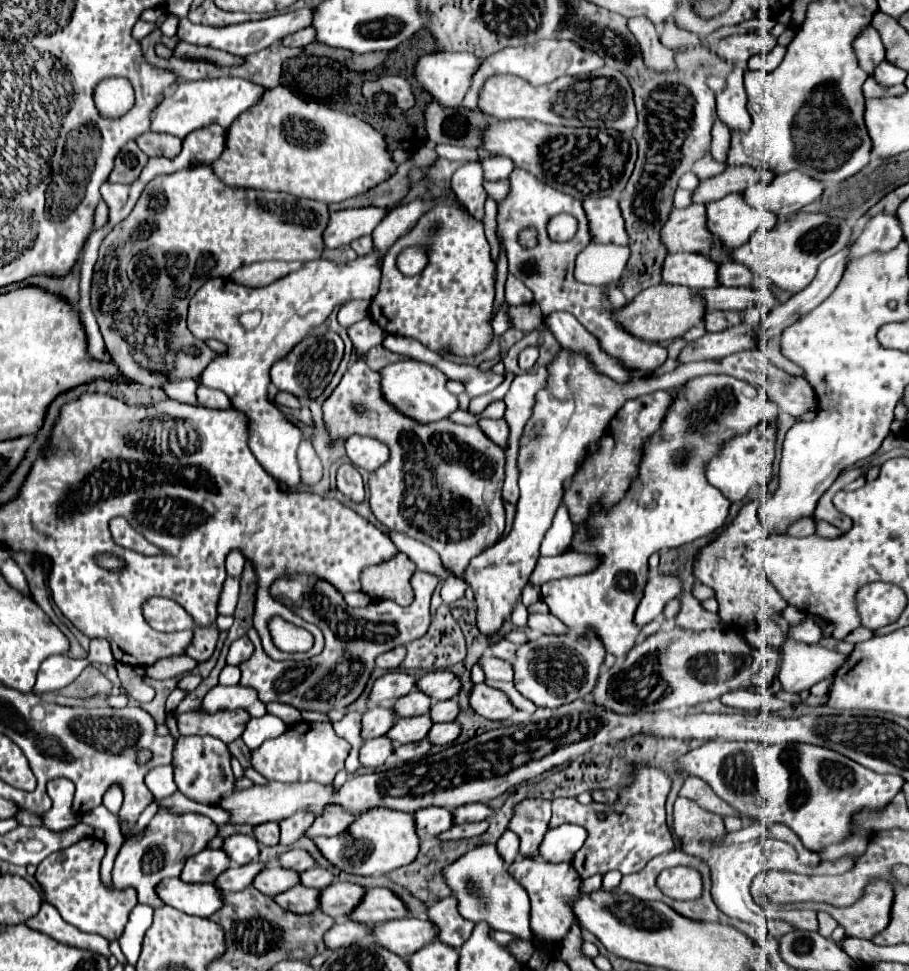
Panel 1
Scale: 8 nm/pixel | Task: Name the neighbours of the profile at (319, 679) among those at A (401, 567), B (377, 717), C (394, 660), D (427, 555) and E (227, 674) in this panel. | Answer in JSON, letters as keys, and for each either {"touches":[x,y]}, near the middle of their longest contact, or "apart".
{"A":{"touches":[399,603]},"B":"apart","C":{"touches":[387,651]},"D":{"touches":[429,572]},"E":{"touches":[239,674]}}

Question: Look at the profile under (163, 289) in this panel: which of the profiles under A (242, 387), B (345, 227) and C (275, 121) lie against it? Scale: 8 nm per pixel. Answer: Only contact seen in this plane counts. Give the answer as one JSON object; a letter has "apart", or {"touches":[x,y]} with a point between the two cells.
{"A":{"touches":[236,283]},"B":{"touches":[324,231]},"C":{"touches":[264,189]}}

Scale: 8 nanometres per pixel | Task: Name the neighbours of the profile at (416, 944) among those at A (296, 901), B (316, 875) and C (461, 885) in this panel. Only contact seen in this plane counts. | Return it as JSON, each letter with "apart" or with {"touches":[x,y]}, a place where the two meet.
{"A":"apart","B":"apart","C":"apart"}

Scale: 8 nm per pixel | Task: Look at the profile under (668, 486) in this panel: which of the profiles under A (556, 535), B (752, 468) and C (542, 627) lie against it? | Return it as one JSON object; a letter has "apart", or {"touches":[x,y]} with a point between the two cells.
{"A":{"touches":[572,540]},"B":{"touches":[720,448]},"C":{"touches":[560,620]}}

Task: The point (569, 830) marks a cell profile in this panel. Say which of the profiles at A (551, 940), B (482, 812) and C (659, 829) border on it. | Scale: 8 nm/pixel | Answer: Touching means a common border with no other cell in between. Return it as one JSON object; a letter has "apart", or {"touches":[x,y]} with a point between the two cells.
{"A":{"touches":[553,863]},"B":"apart","C":{"touches":[578,825]}}

